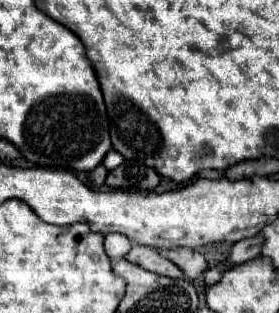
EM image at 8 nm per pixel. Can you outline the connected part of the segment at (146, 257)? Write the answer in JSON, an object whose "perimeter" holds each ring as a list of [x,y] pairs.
{"perimeter":[[[134,246],[128,256],[130,262],[154,272],[154,274],[162,274],[162,276],[170,276],[170,278],[182,278],[184,274],[180,272],[180,268],[176,268],[168,258],[160,256],[156,252],[156,248],[148,248],[148,246]]]}

